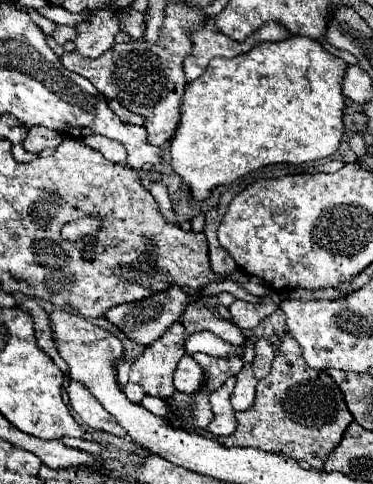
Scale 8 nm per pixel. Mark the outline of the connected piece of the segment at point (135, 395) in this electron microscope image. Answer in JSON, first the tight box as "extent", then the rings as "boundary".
{"extent":[122,383,146,403],"boundary":[[[126,383],[126,385],[122,387],[122,391],[124,391],[126,397],[128,397],[130,401],[134,401],[134,403],[140,403],[142,397],[146,395],[146,391],[142,389],[142,385],[138,385],[138,383]]]}

